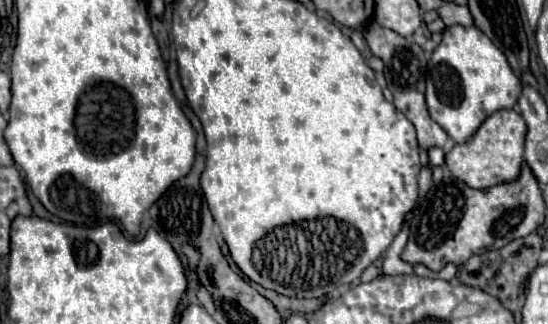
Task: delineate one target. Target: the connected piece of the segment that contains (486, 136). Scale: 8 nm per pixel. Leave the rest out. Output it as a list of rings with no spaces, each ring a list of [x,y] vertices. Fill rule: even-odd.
[[[499,110],[491,114],[479,130],[463,144],[455,144],[445,152],[445,168],[451,176],[463,180],[471,188],[489,188],[501,182],[511,182],[519,176],[523,164],[523,142],[527,126],[513,110]]]

